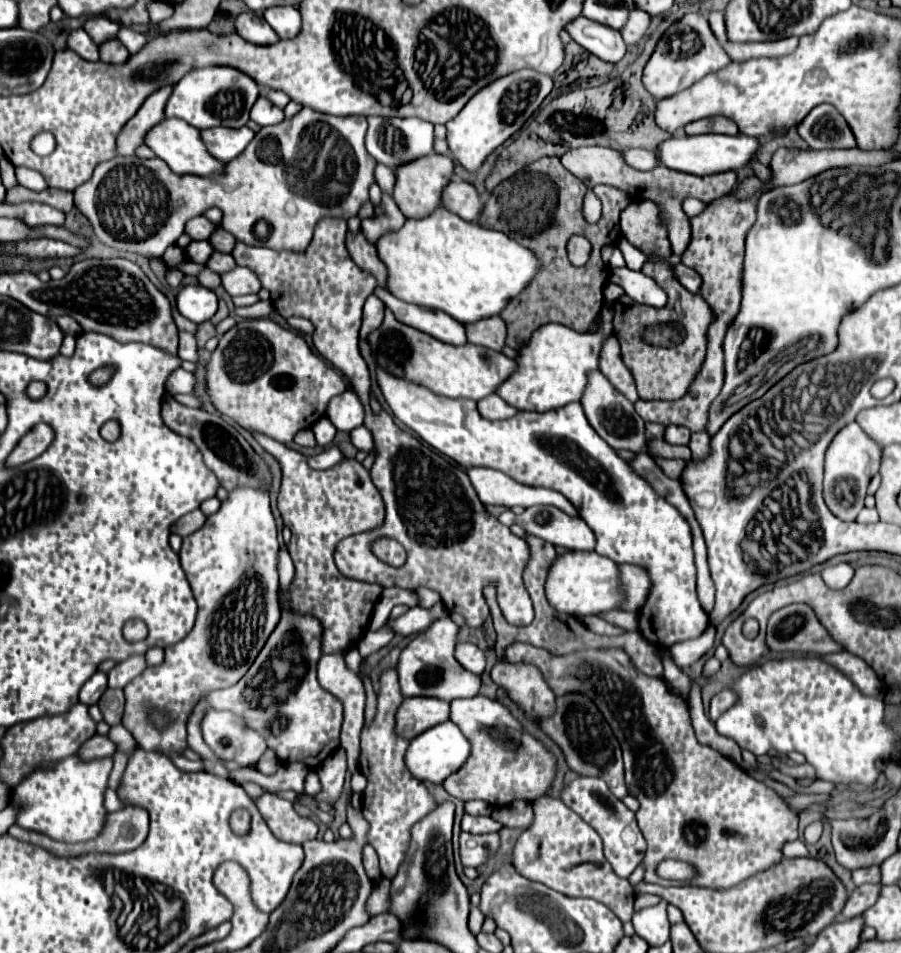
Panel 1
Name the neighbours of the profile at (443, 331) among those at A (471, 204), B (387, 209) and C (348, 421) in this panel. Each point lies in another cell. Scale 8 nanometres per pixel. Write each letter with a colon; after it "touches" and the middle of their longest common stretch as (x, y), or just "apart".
A: apart
B: apart
C: apart

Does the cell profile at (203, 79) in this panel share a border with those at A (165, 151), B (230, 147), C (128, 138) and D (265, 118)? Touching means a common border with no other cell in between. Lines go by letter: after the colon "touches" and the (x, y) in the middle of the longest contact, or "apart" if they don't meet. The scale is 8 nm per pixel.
A: touches (184, 121)
B: touches (223, 126)
C: touches (166, 102)
D: touches (253, 104)

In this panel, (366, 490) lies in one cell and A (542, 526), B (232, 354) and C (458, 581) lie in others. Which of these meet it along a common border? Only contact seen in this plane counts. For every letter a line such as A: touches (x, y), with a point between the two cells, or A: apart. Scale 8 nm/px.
A: apart
B: touches (271, 437)
C: touches (360, 533)

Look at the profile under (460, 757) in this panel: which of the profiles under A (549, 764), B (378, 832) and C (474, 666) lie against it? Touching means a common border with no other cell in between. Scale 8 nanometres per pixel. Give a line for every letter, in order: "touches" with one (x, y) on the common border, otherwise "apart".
A: touches (469, 754)
B: touches (407, 766)
C: apart

